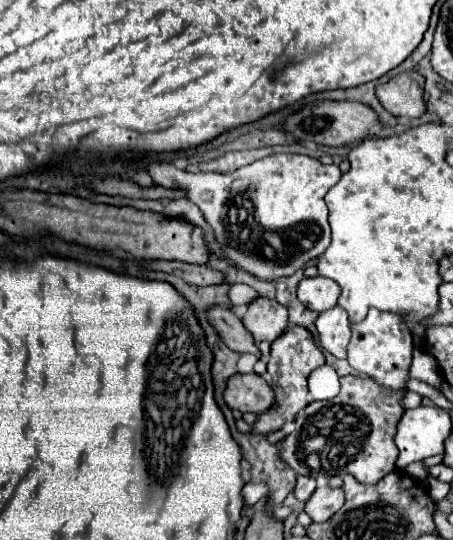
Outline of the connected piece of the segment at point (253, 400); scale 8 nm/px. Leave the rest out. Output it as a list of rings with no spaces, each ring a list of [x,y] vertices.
[[[236,374],[228,380],[228,388],[224,392],[224,400],[232,410],[264,414],[268,412],[276,398],[272,386],[258,374]]]

